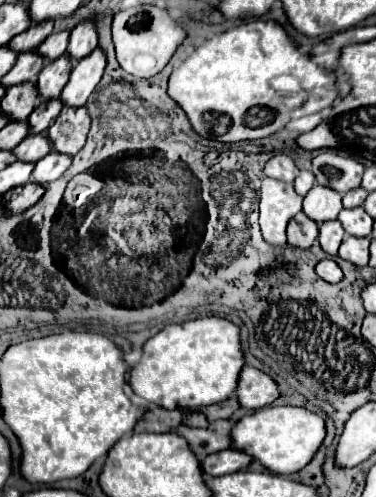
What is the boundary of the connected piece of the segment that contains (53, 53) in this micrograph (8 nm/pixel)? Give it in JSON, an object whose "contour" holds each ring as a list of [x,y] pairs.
{"contour":[[[68,31],[62,33],[52,33],[46,37],[46,41],[36,49],[38,55],[42,55],[46,61],[54,61],[66,53],[66,41],[68,41]]]}

